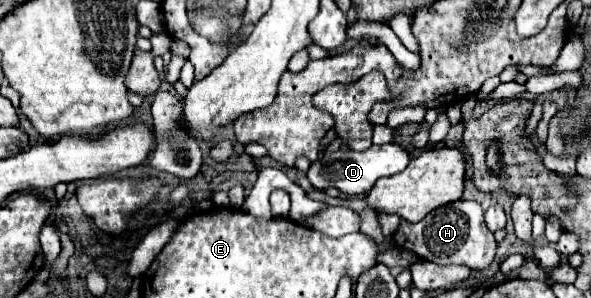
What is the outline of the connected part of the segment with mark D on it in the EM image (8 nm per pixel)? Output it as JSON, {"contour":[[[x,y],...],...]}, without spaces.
{"contour":[[[399,144],[371,146],[369,150],[363,150],[363,152],[339,148],[331,154],[323,154],[319,160],[311,162],[307,178],[313,184],[313,188],[317,188],[317,190],[337,188],[339,192],[343,192],[347,196],[365,196],[381,176],[399,174],[401,170],[405,170],[407,164],[409,164],[409,154]]]}

